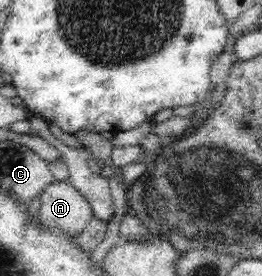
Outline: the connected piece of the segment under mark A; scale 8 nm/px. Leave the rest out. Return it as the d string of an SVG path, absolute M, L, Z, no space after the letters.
M66 181L50 184L39 196L42 228L62 232L72 239L82 234L93 219L90 205Z

